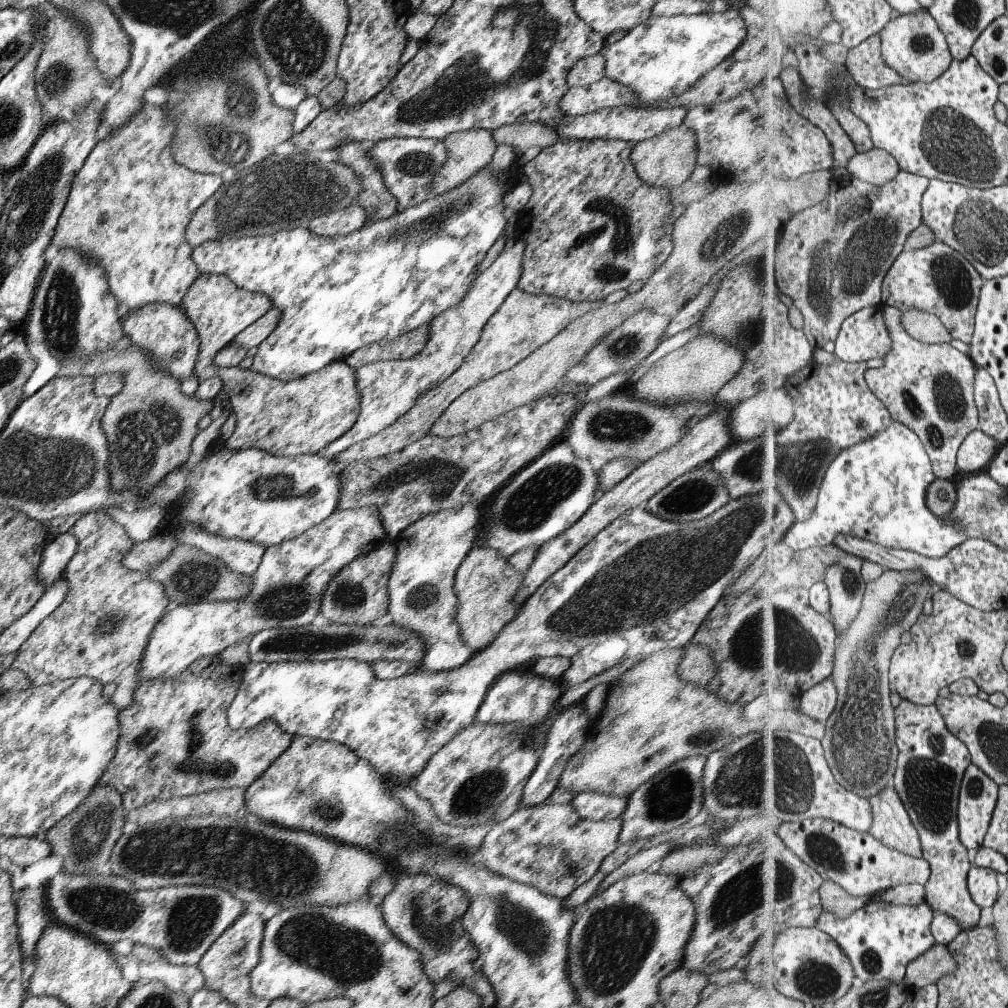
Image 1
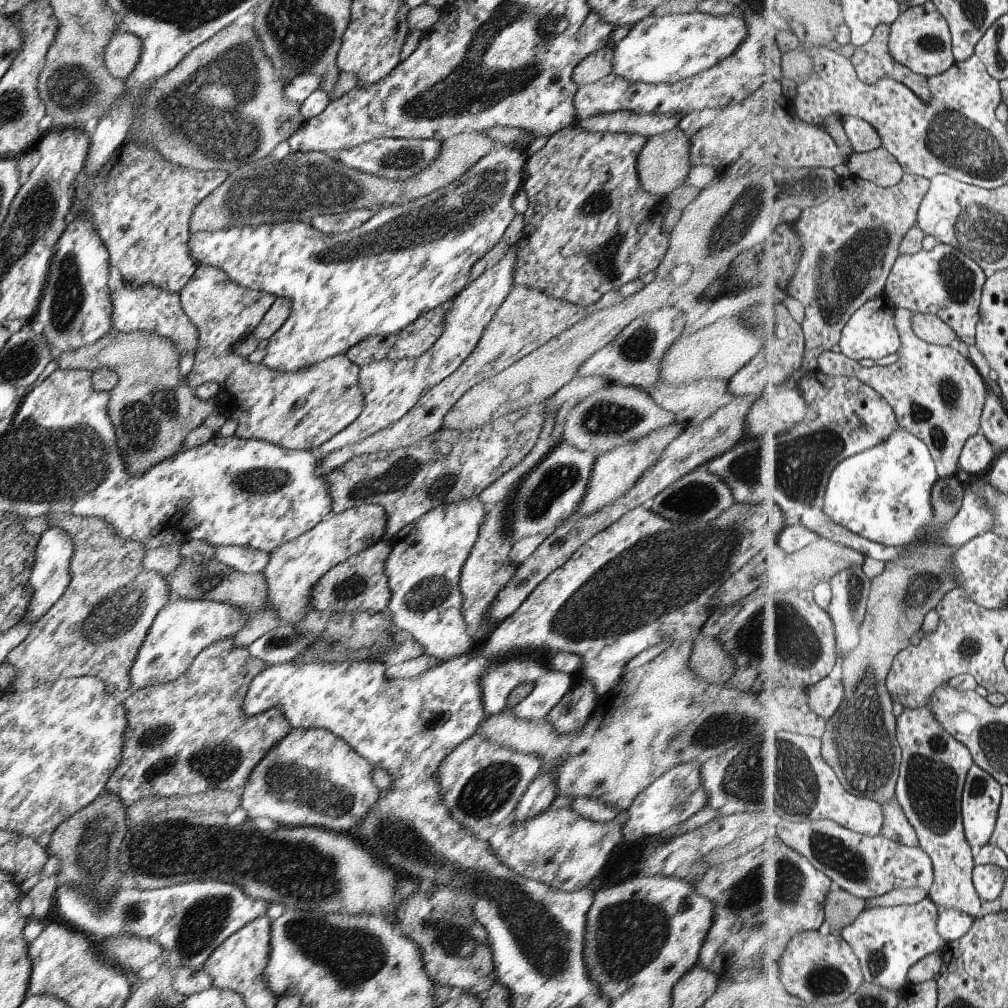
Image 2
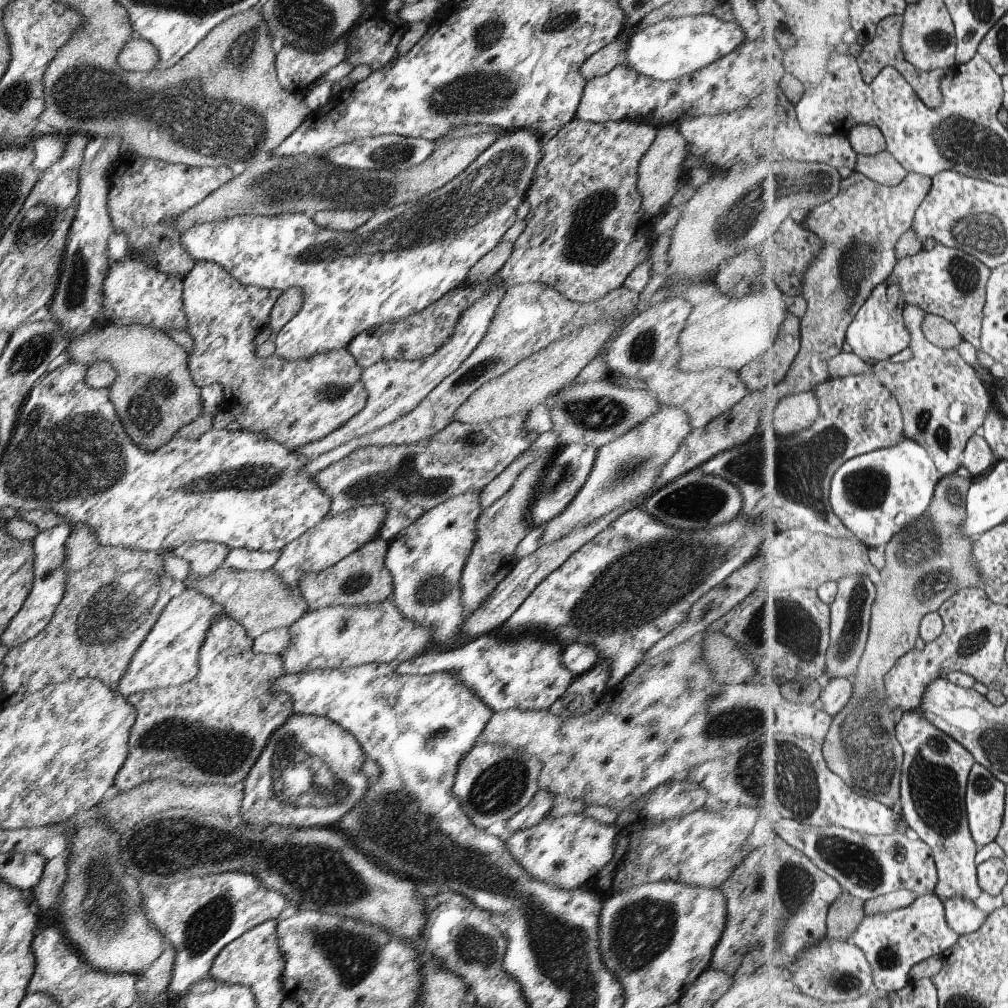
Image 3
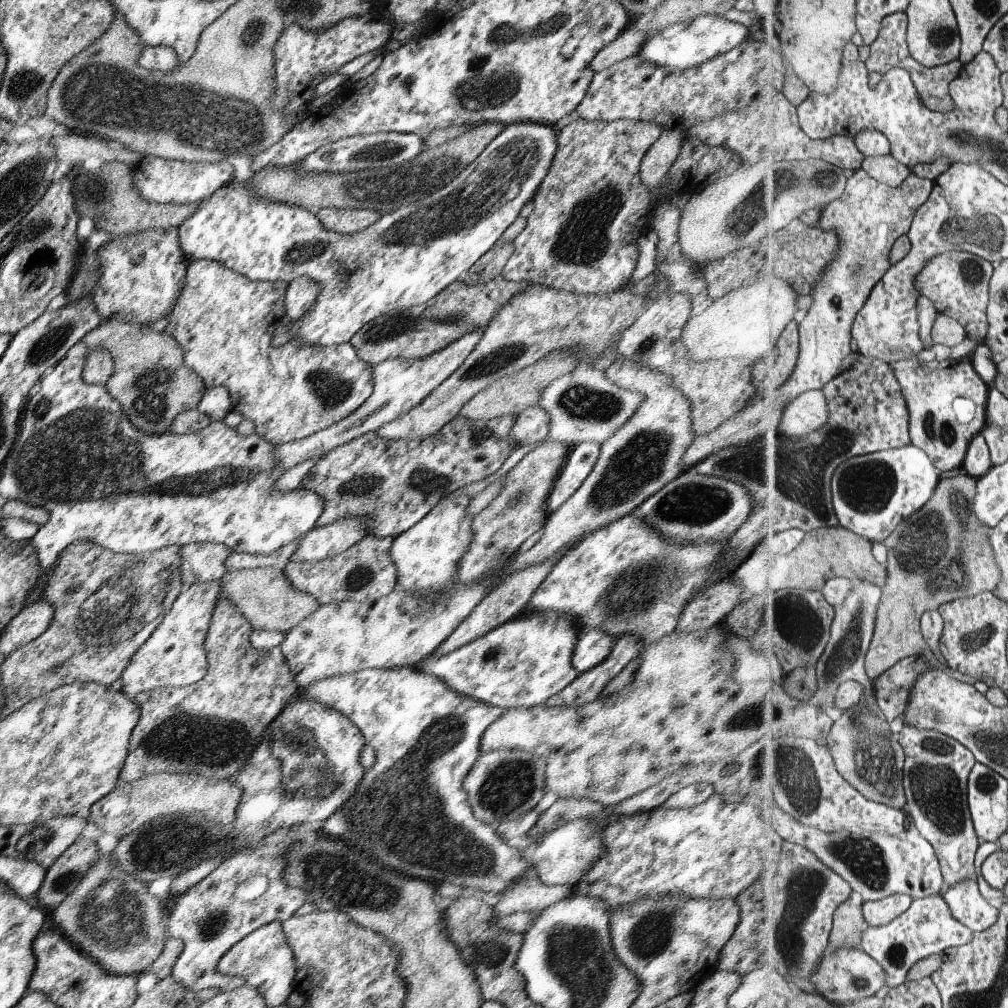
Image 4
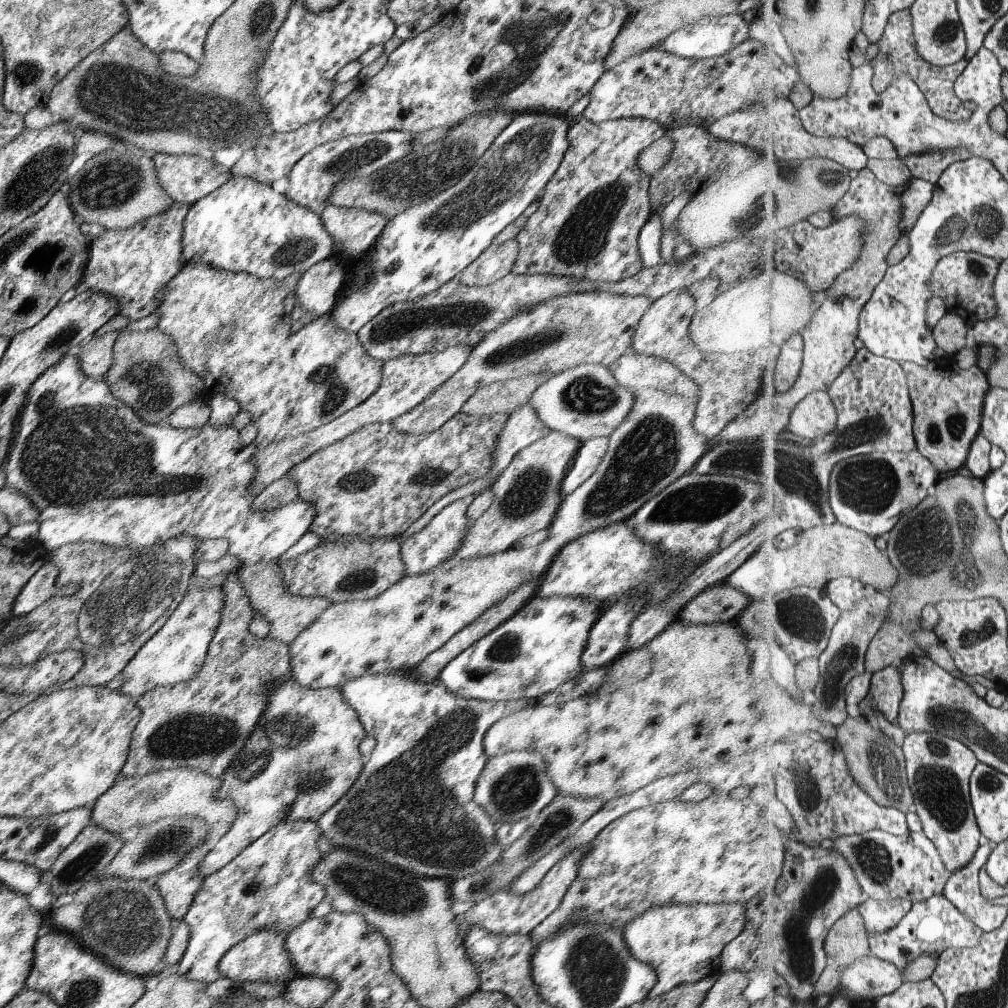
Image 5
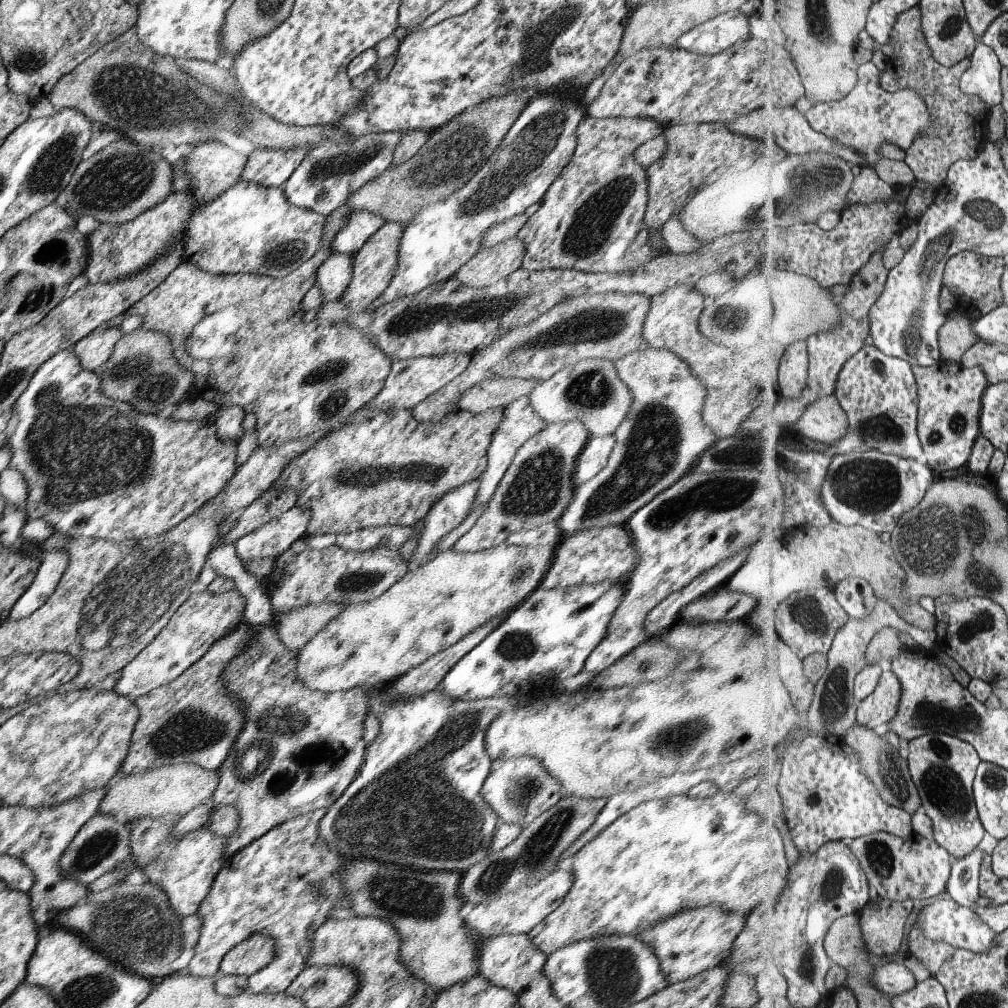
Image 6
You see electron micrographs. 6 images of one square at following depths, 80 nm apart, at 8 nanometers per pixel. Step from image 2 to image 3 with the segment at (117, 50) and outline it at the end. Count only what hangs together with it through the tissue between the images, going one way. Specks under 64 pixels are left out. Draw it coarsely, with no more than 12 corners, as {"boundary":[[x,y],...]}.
{"boundary":[[129,36],[115,66],[121,72],[150,72],[157,52]]}

